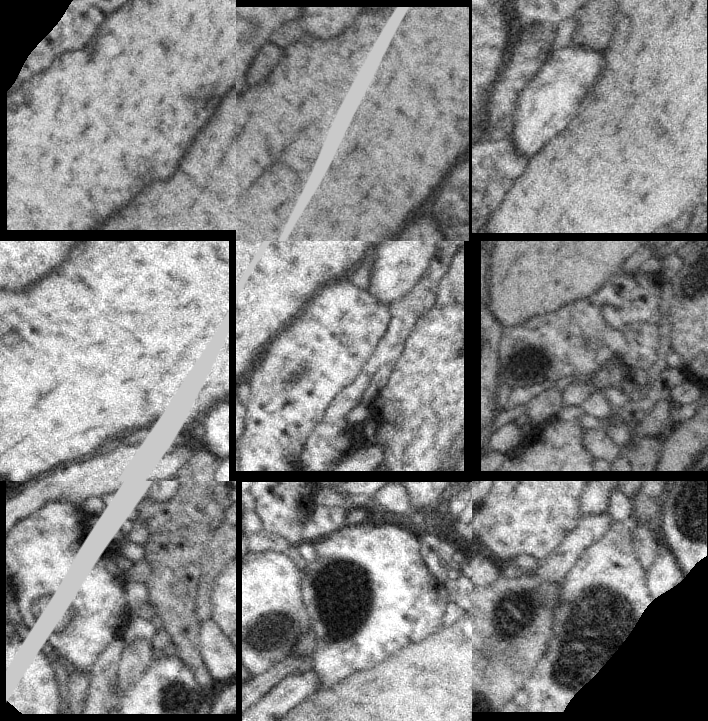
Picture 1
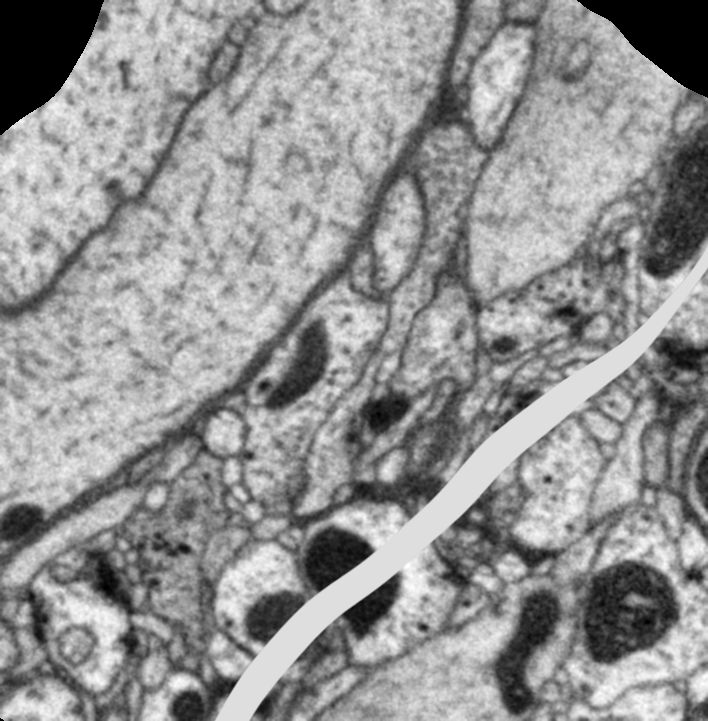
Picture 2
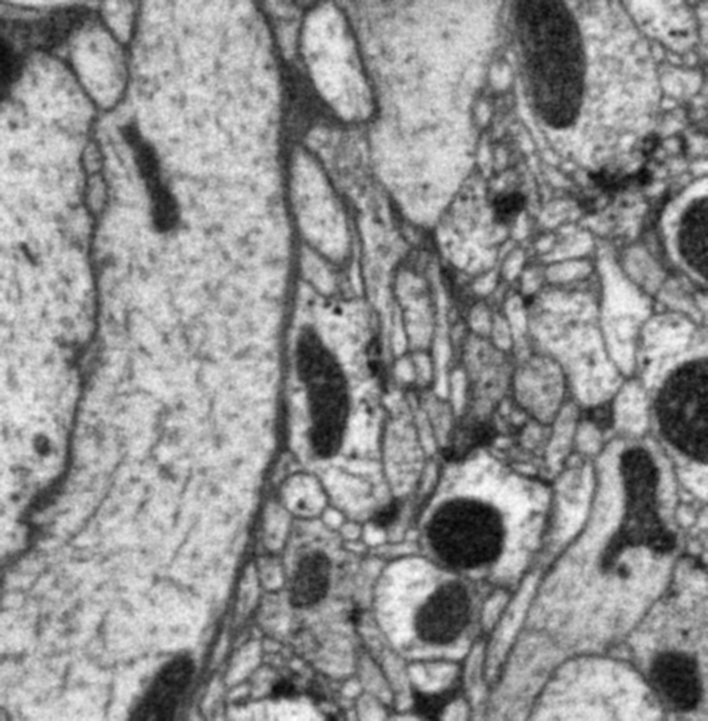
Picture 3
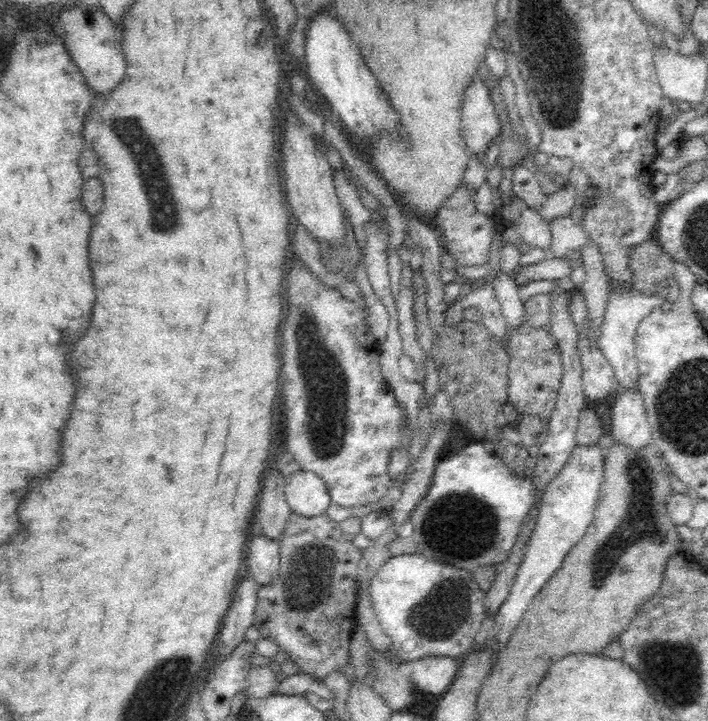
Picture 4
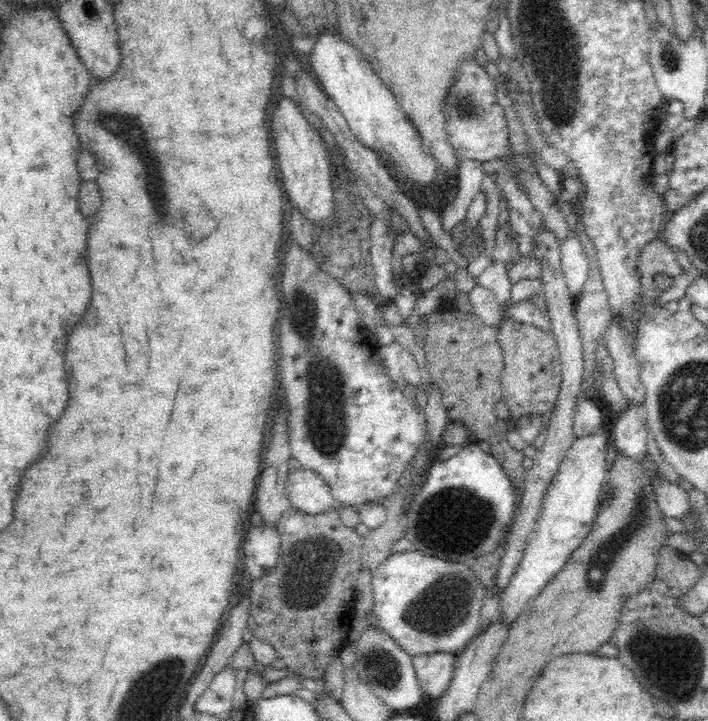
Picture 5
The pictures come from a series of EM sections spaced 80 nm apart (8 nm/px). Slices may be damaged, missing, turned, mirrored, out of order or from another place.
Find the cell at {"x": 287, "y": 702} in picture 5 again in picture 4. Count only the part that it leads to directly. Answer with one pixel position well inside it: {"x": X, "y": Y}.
{"x": 266, "y": 720}

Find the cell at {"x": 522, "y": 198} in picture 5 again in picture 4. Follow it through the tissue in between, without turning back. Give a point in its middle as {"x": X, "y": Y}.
{"x": 531, "y": 230}

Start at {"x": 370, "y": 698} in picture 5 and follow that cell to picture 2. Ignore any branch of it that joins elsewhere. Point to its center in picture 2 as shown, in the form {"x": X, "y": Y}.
{"x": 154, "y": 669}

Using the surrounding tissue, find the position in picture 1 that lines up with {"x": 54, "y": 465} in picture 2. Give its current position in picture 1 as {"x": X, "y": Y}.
{"x": 35, "y": 431}

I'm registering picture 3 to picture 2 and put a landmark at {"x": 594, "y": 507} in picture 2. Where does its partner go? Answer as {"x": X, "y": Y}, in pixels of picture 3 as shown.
{"x": 617, "y": 344}

